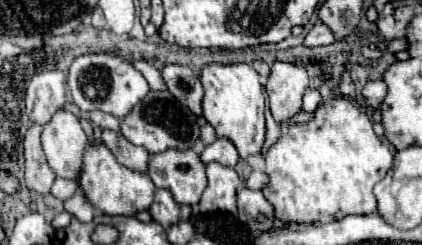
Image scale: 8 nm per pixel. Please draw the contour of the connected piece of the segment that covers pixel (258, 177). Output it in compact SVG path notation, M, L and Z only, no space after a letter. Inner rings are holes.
M253 171L247 179L247 187L249 189L263 189L267 183L267 175L263 171Z

